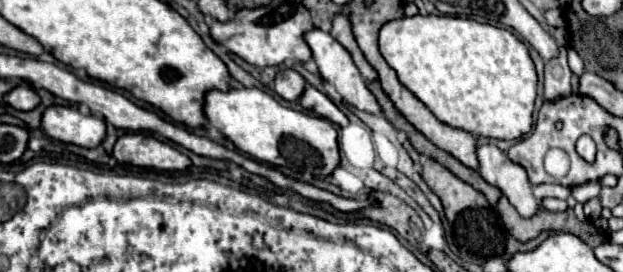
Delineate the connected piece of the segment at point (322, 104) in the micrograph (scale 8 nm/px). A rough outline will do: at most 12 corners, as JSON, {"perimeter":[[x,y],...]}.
{"perimeter":[[306,86],[300,104],[306,110],[348,126],[342,110],[314,86]]}

